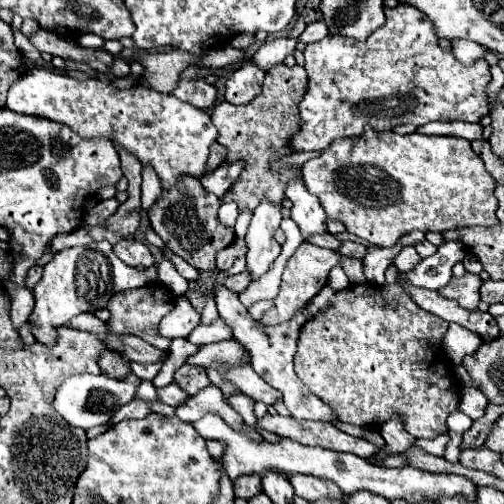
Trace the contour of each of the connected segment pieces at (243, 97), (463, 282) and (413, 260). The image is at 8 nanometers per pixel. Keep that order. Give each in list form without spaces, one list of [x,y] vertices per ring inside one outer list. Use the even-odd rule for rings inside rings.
[[[246,60],[240,70],[228,76],[224,98],[236,106],[250,104],[262,90],[262,78],[264,72],[258,66],[254,66],[250,60]]]
[[[466,272],[462,278],[452,278],[438,292],[442,292],[442,296],[446,296],[446,298],[456,300],[466,310],[476,310],[476,306],[480,302],[480,294],[478,294],[480,286],[482,286],[480,276]]]
[[[404,246],[402,252],[396,256],[394,264],[396,264],[396,268],[398,268],[400,272],[406,272],[406,270],[412,270],[420,260],[422,260],[422,258],[420,258],[418,252],[414,250],[414,246]]]

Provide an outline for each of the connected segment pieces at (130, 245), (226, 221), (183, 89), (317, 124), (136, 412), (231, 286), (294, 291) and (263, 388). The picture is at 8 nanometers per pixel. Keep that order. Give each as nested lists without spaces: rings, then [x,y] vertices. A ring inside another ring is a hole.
[[[126,238],[126,240],[120,240],[118,244],[114,244],[114,254],[124,260],[128,266],[152,266],[154,264],[154,256],[152,252],[148,250],[146,244],[134,240],[134,238]]]
[[[228,202],[228,204],[222,204],[220,206],[220,214],[218,214],[218,220],[226,226],[226,228],[232,228],[236,224],[236,218],[238,218],[238,206],[234,202]]]
[[[182,78],[173,94],[180,100],[186,100],[188,104],[204,110],[212,108],[218,98],[216,86],[208,84],[204,78]]]
[[[398,4],[396,8],[386,8],[386,24],[382,28],[378,28],[366,42],[358,42],[354,38],[344,38],[344,36],[326,36],[320,42],[308,44],[304,50],[304,58],[306,58],[306,72],[308,72],[308,90],[300,102],[300,116],[302,116],[302,128],[300,132],[292,138],[292,150],[294,152],[302,152],[302,150],[324,150],[326,146],[330,146],[334,140],[338,138],[354,138],[354,136],[362,136],[364,126],[370,124],[374,130],[392,130],[398,124],[414,124],[414,126],[422,126],[428,122],[454,122],[454,120],[464,120],[464,122],[480,122],[480,118],[484,114],[488,114],[488,102],[486,102],[486,86],[490,82],[490,66],[486,66],[486,60],[478,60],[474,66],[464,66],[460,64],[454,54],[444,52],[438,46],[438,36],[432,30],[432,22],[414,6],[410,4]]]
[[[133,399],[131,402],[120,407],[116,411],[116,414],[112,417],[113,423],[118,424],[123,420],[143,419],[151,412],[150,402],[140,399]]]
[[[246,272],[236,274],[236,276],[230,276],[230,278],[224,282],[224,286],[226,286],[228,290],[234,290],[234,292],[242,292],[242,290],[246,290],[248,284],[250,284],[250,276],[248,276]]]
[[[302,242],[296,248],[296,252],[292,254],[292,258],[288,260],[286,268],[284,268],[282,286],[280,286],[280,292],[276,296],[274,306],[262,316],[260,322],[262,324],[282,324],[282,322],[288,322],[298,308],[304,308],[322,290],[322,286],[326,286],[328,274],[330,274],[330,270],[334,266],[340,266],[340,254],[336,254],[334,250],[328,250],[328,248],[314,246],[310,242]]]
[[[250,364],[240,366],[240,368],[232,368],[226,372],[226,378],[236,384],[244,394],[248,394],[250,398],[254,398],[256,402],[264,402],[266,406],[272,406],[280,400],[280,392],[274,390],[270,384],[266,384],[254,370]]]

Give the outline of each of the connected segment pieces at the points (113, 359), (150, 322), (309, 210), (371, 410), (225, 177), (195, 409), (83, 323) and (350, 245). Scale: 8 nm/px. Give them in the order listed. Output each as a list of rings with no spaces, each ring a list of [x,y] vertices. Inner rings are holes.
[[[106,352],[104,358],[100,360],[100,366],[102,366],[102,372],[112,378],[124,378],[126,374],[130,374],[128,362],[118,352]]]
[[[158,280],[152,284],[146,284],[138,290],[126,290],[122,294],[116,294],[108,304],[110,334],[132,334],[132,336],[138,336],[138,338],[150,342],[152,346],[156,346],[160,350],[168,350],[170,340],[166,340],[158,334],[158,324],[174,308],[174,302],[176,302],[176,296]]]
[[[292,182],[286,190],[286,196],[294,202],[292,206],[292,220],[298,224],[300,234],[304,240],[308,240],[314,234],[324,234],[326,230],[326,212],[322,210],[318,198],[310,194],[304,186],[304,182]]]
[[[348,284],[344,290],[336,292],[334,298],[330,298],[330,308],[322,310],[322,314],[316,314],[314,318],[310,318],[310,322],[306,322],[306,326],[302,326],[302,334],[298,336],[298,350],[294,354],[294,368],[296,368],[296,374],[298,378],[310,388],[310,392],[314,392],[322,402],[326,402],[342,422],[346,424],[354,424],[354,426],[374,426],[374,422],[388,422],[396,416],[402,418],[404,422],[404,428],[414,436],[414,438],[436,438],[438,434],[444,434],[448,432],[448,424],[446,424],[446,418],[458,410],[458,404],[460,404],[460,382],[452,376],[452,368],[446,368],[450,366],[448,358],[444,356],[442,350],[442,338],[448,330],[448,324],[442,322],[442,318],[434,316],[434,314],[428,314],[426,310],[422,310],[412,298],[410,294],[406,294],[406,290],[402,290],[400,284]]]
[[[236,162],[232,166],[220,166],[216,170],[212,170],[210,174],[200,178],[200,184],[204,186],[204,190],[216,194],[218,198],[224,196],[224,192],[232,186],[232,182],[238,178],[238,172],[242,170],[242,164]]]
[[[208,386],[196,396],[190,396],[190,400],[186,400],[182,406],[176,406],[176,416],[184,422],[196,422],[206,414],[218,414],[228,426],[242,430],[242,434],[250,434],[250,438],[254,440],[260,438],[260,432],[256,428],[246,426],[242,416],[222,400],[222,392],[216,386]]]
[[[78,314],[70,324],[70,328],[78,328],[78,330],[88,330],[88,332],[94,332],[98,336],[108,336],[108,328],[104,322],[100,322],[94,314]]]
[[[344,242],[344,244],[340,246],[340,252],[342,252],[342,256],[348,256],[348,258],[358,258],[358,260],[362,260],[362,258],[366,256],[366,246],[362,246],[362,244],[356,244],[356,242]]]

